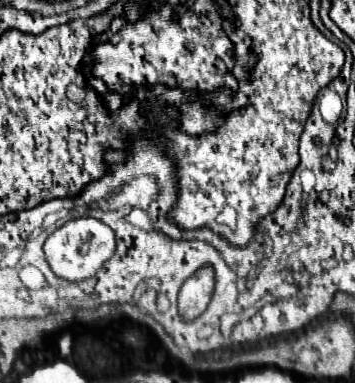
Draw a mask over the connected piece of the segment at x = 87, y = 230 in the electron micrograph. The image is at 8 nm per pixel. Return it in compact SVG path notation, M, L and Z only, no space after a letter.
M79 217L67 221L57 231L53 231L43 245L43 251L47 255L47 263L51 265L57 277L69 281L81 281L93 277L101 269L101 265L115 253L115 233L109 225L105 225L99 219Z

